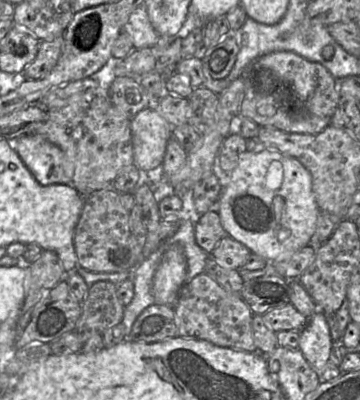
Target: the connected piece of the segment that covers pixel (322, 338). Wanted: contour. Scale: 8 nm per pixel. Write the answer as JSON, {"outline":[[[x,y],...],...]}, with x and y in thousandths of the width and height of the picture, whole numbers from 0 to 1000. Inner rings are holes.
{"outline":[[[881,775],[833,828],[828,873],[867,920],[892,933],[917,900],[922,868],[906,785]]]}

